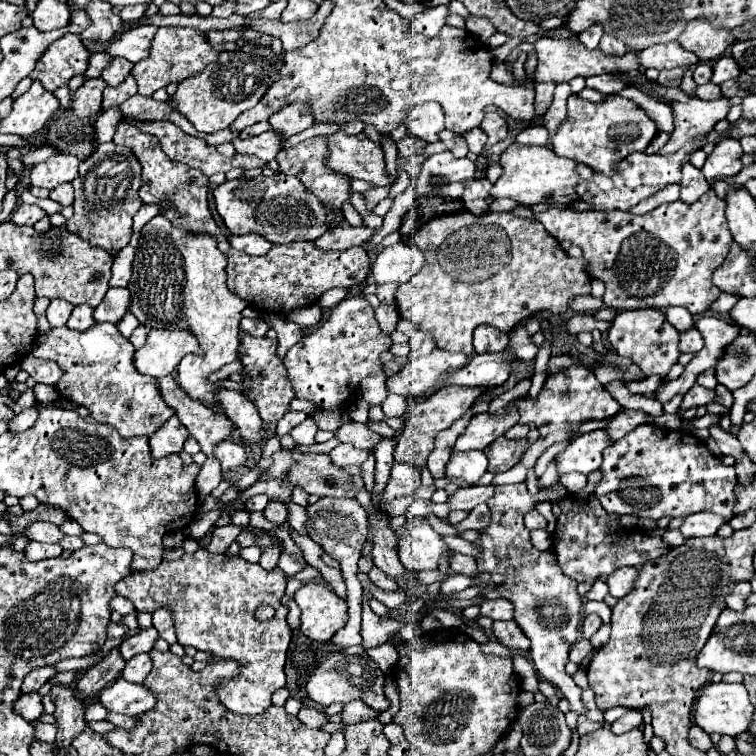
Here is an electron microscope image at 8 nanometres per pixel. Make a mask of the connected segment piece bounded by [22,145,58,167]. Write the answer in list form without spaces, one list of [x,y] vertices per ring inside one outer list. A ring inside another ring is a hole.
[[[42,145],[38,148],[30,150],[23,159],[22,163],[24,166],[34,166],[38,163],[46,161],[46,159],[50,158],[53,155],[58,153],[57,149],[53,148],[49,145]]]

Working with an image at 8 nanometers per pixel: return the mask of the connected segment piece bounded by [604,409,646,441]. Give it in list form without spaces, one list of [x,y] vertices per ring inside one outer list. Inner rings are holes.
[[[622,409],[620,413],[616,413],[614,417],[608,419],[604,431],[608,433],[610,441],[616,441],[616,439],[620,439],[620,435],[626,435],[628,431],[632,431],[640,423],[646,423],[646,415],[642,411]]]

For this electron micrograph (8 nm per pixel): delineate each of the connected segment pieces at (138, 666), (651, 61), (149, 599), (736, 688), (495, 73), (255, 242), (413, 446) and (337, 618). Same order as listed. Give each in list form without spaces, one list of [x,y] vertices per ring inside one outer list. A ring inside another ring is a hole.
[[[138,653],[134,659],[126,661],[122,677],[132,683],[142,683],[146,679],[146,675],[150,673],[150,669],[152,669],[150,653]]]
[[[666,43],[666,45],[648,47],[646,51],[638,53],[638,59],[640,59],[640,65],[644,69],[654,67],[658,71],[662,71],[662,69],[674,69],[674,67],[688,69],[688,67],[700,63],[696,55],[692,55],[690,51],[678,47],[678,43]]]
[[[202,547],[196,553],[184,553],[180,559],[176,559],[176,563],[162,561],[154,571],[134,571],[116,585],[116,593],[130,599],[136,611],[152,613],[156,607],[170,605],[174,609],[174,627],[176,627],[180,645],[184,647],[192,645],[200,651],[210,651],[214,653],[214,659],[230,657],[240,661],[242,665],[240,677],[234,681],[224,681],[218,687],[218,697],[230,711],[248,713],[248,715],[258,715],[266,711],[272,705],[270,701],[272,693],[286,685],[284,661],[286,661],[286,649],[292,633],[286,623],[288,607],[282,603],[284,589],[286,589],[286,573],[280,571],[278,567],[272,571],[266,571],[260,565],[246,563],[242,557],[216,555]],[[260,605],[272,605],[276,609],[276,615],[268,621],[256,619],[254,613]]]
[[[710,683],[702,689],[698,703],[696,703],[696,725],[702,727],[706,733],[720,733],[720,735],[740,735],[748,731],[754,715],[754,705],[748,699],[748,691],[740,683]]]
[[[496,63],[494,67],[492,67],[492,73],[490,73],[490,77],[494,79],[494,81],[500,81],[500,83],[510,83],[510,85],[520,85],[520,81],[516,81],[510,73],[508,73],[508,69],[506,69],[506,65],[504,63]]]
[[[256,233],[230,237],[230,245],[238,251],[248,253],[248,255],[266,255],[272,249],[272,243],[262,239],[262,235],[256,235]]]
[[[448,385],[448,387],[440,387],[426,401],[416,403],[410,409],[410,419],[406,419],[406,427],[404,427],[404,431],[402,431],[400,439],[398,439],[394,459],[410,463],[412,467],[418,467],[418,469],[422,465],[426,465],[426,459],[428,459],[430,451],[434,449],[436,433],[446,429],[446,427],[450,427],[456,419],[460,419],[470,409],[470,405],[478,397],[482,397],[482,393],[486,393],[486,391],[488,391],[488,387],[458,387],[458,385]]]
[[[318,581],[304,583],[296,591],[294,601],[302,609],[300,631],[314,641],[328,641],[348,621],[346,601]]]

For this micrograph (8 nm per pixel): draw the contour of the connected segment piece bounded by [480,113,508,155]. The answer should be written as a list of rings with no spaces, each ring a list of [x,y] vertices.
[[[486,113],[482,123],[480,123],[480,129],[488,135],[488,143],[484,147],[484,155],[488,153],[488,149],[492,145],[496,145],[498,141],[502,141],[508,135],[508,125],[506,125],[506,121],[504,121],[504,117],[500,113]]]

